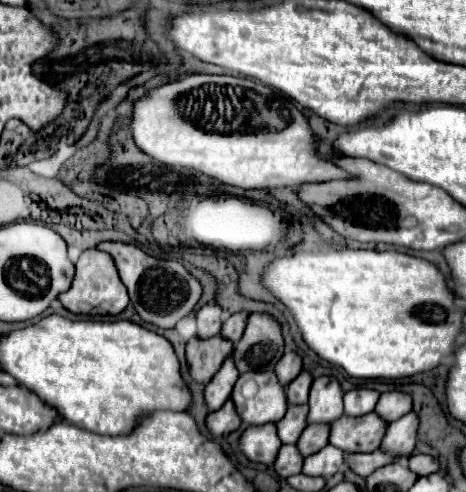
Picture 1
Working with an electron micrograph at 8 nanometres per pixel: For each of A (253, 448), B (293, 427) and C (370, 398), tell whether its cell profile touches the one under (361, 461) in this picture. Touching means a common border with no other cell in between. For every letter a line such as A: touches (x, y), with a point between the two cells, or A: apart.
A: apart
B: apart
C: apart

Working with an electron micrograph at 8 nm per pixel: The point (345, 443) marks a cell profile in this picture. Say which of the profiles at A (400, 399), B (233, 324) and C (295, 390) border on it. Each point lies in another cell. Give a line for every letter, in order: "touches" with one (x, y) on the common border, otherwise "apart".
A: touches (381, 417)
B: apart
C: apart

